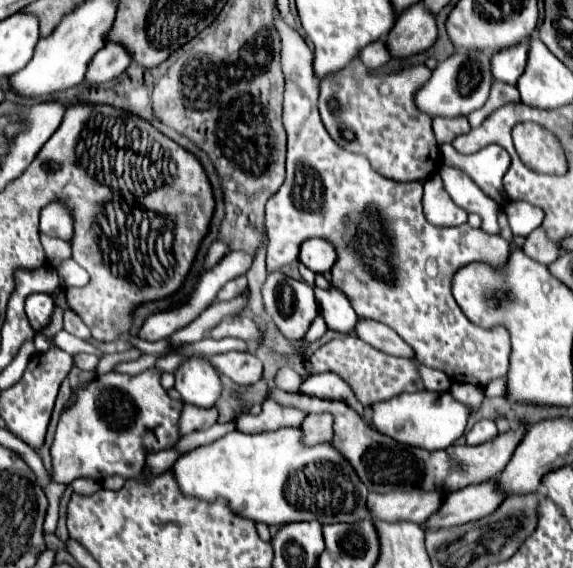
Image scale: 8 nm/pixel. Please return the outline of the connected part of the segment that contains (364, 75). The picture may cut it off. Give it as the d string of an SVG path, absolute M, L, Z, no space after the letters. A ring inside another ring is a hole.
M360 58L340 72L324 76L320 80L320 116L328 134L344 150L366 156L372 168L384 178L396 182L424 182L440 168L432 116L424 116L414 102L416 92L428 82L428 76L432 76L432 72L424 64L394 74L368 74Z

